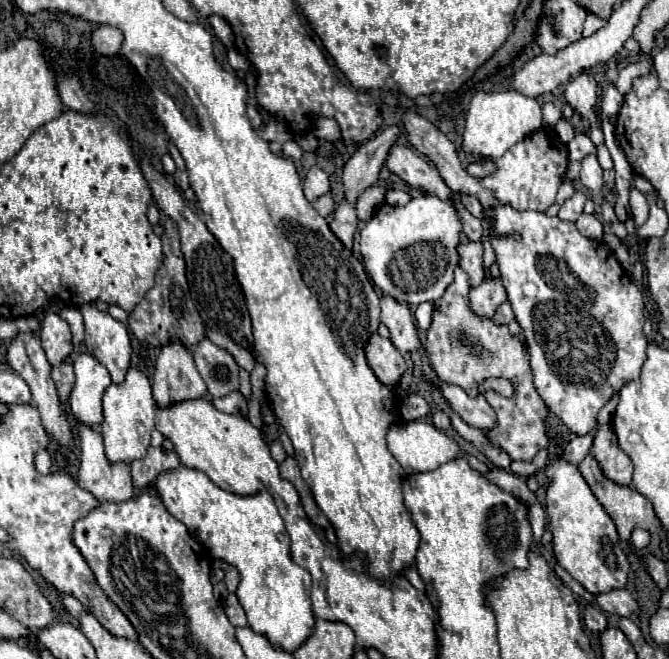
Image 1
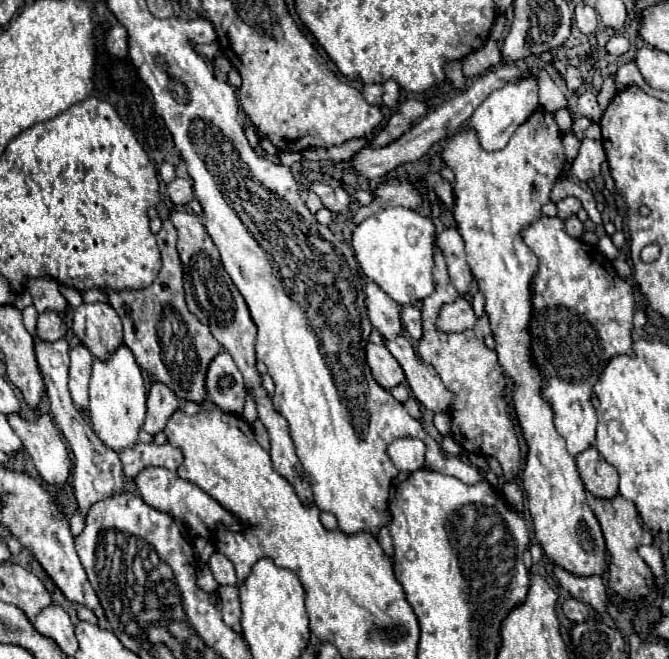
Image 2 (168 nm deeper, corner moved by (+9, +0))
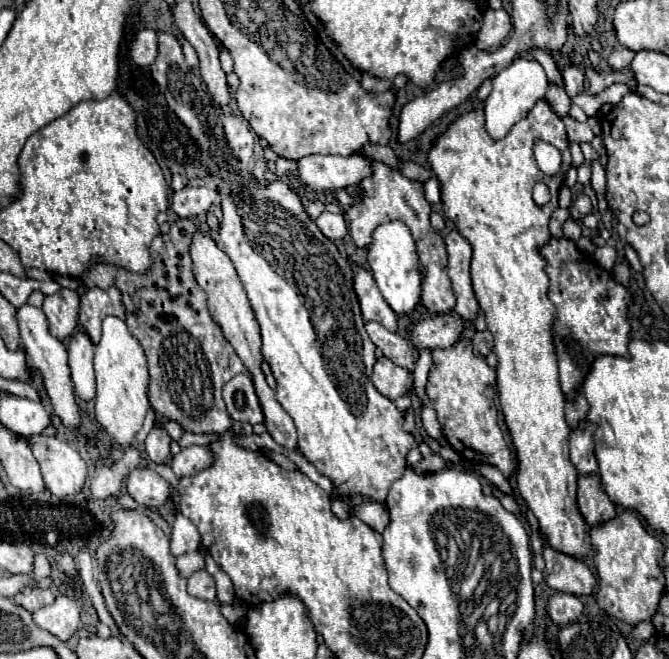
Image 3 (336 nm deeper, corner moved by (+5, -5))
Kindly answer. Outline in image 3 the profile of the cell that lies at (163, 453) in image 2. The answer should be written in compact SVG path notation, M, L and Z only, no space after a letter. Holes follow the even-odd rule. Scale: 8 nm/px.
M187 446L187 448L181 448L181 452L177 456L171 456L169 466L177 478L183 478L183 476L191 476L191 474L197 474L197 472L209 468L211 462L213 462L213 458L207 448Z

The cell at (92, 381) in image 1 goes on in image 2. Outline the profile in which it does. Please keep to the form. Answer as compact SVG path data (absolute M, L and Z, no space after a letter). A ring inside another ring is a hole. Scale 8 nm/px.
M77 345L69 349L71 355L71 367L69 367L69 391L71 399L79 409L89 407L89 377L91 377L91 365L93 365L93 355L85 345Z

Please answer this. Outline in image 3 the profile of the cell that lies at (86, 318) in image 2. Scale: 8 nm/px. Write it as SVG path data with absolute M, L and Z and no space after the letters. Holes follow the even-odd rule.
M117 288L87 290L85 296L81 298L79 324L83 326L85 334L93 340L93 344L97 344L97 340L101 338L101 320L105 320L105 316L117 316L121 320L125 318L119 290Z

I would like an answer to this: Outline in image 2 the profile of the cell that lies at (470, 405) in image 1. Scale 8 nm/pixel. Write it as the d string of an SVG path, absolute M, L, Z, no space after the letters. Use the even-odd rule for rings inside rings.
M403 335L395 337L393 341L383 337L383 345L391 351L391 355L403 367L407 383L409 383L413 395L419 399L419 403L425 405L433 413L439 413L439 411L447 413L451 395L445 389L445 385L441 383L435 369L415 353L411 341L405 339Z

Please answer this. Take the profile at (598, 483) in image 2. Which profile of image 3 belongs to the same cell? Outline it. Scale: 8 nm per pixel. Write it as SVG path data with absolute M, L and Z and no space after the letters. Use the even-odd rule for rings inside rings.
M599 474L579 476L577 502L579 502L579 510L589 526L605 522L617 514L615 504L609 500Z

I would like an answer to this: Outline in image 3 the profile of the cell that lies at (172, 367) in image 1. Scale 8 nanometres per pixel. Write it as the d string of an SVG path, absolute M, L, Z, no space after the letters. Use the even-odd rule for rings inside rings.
M155 420L147 440L145 440L145 450L151 462L155 464L165 464L169 460L169 444L171 444L171 436L165 432L163 422Z

